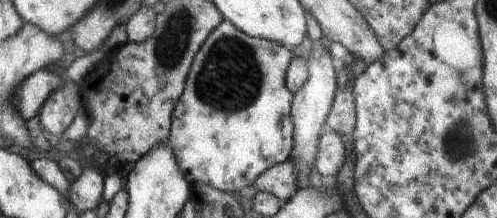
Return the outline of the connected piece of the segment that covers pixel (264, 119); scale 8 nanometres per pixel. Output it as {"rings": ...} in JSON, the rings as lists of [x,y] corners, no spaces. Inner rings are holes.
{"rings":[[[226,20],[208,35],[195,55],[184,91],[172,111],[167,141],[190,184],[198,181],[224,193],[237,193],[254,183],[268,167],[289,160],[294,147],[293,93],[286,87],[286,75],[292,58],[292,52],[282,44],[249,36]]]}

